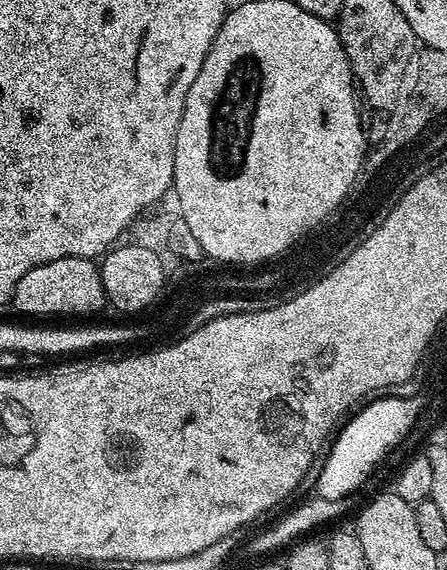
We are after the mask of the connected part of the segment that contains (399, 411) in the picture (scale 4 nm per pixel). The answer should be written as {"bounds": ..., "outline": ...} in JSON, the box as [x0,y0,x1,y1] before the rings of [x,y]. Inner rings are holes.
{"bounds":[316,396,426,499],"outline":[[[412,396],[407,398],[387,397],[370,401],[361,412],[356,411],[338,431],[334,437],[330,452],[324,457],[322,470],[317,478],[316,495],[323,499],[341,499],[351,496],[359,484],[368,476],[369,472],[378,464],[379,460],[395,447],[409,432],[419,414],[426,409],[424,398]]]}

